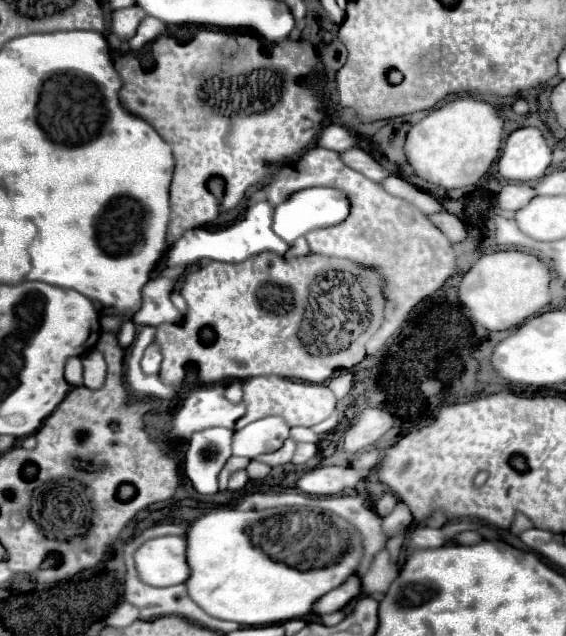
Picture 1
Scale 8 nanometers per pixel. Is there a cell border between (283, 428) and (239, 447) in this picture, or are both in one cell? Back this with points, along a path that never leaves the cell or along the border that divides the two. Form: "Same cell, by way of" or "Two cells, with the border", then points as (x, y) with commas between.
Same cell, by way of (262, 436)

